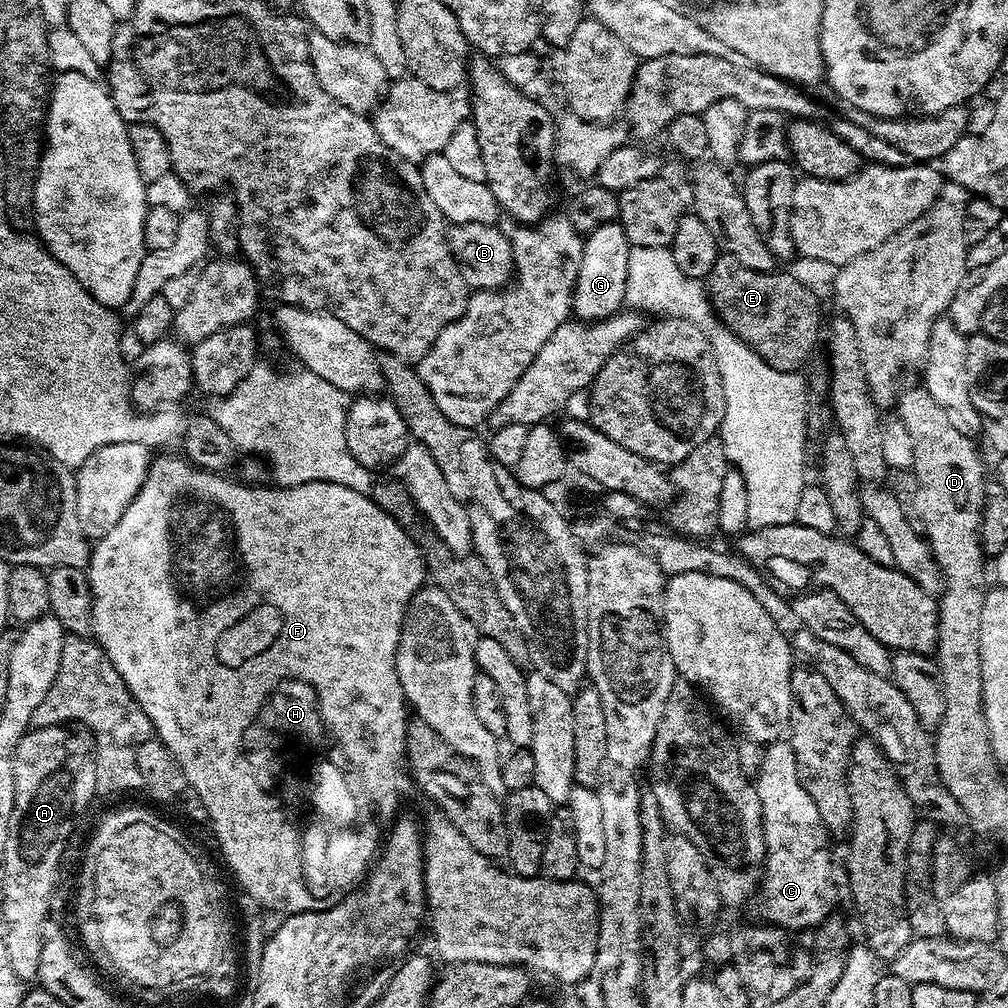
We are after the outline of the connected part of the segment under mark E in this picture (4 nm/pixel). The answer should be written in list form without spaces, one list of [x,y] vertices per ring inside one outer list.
[[[724,252],[717,255],[706,289],[717,317],[768,365],[779,372],[801,369],[816,344],[820,324],[818,298],[802,281],[782,272],[750,270]]]

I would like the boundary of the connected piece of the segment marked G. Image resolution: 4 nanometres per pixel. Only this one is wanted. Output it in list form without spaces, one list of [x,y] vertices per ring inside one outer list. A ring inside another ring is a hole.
[[[618,222],[598,226],[584,240],[582,262],[572,290],[572,312],[581,321],[595,322],[614,316],[625,307],[626,270],[628,269],[628,239],[624,227]]]

